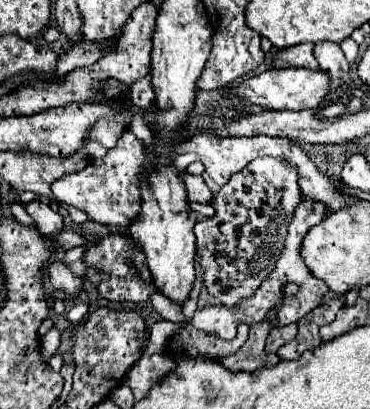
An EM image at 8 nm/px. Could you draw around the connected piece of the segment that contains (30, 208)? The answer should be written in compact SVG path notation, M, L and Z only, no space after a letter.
M33 200L27 206L27 212L31 214L31 218L37 222L37 228L41 234L45 236L53 236L59 234L65 224L63 224L63 216L59 212L55 212L49 204L45 204L43 200Z

